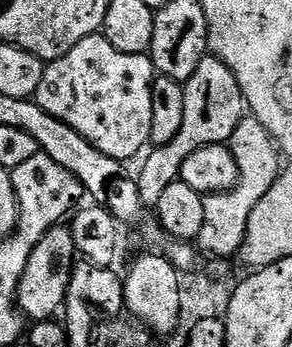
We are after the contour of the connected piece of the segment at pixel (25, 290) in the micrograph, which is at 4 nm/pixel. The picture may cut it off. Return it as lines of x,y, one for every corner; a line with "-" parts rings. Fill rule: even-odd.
65,224
52,226
43,236
43,240
35,244
27,260
27,268
23,268
23,276
17,289
17,309
30,323
47,322
58,317
59,311
64,307
71,284
71,272
78,258
75,240
69,226

